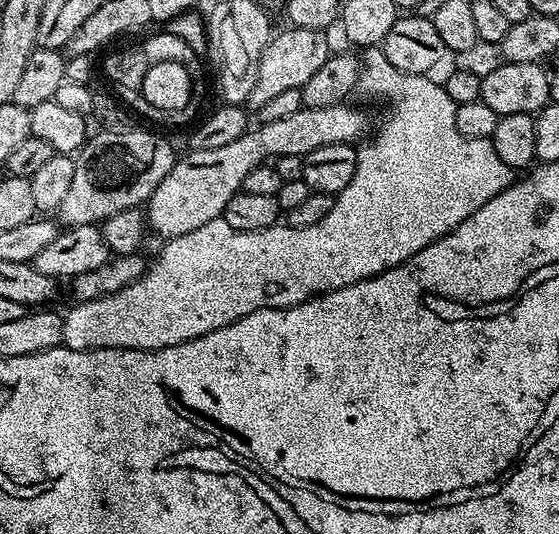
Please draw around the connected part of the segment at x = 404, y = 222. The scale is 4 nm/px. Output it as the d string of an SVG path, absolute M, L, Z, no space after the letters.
M380 46L364 48L361 76L357 78L357 91L360 94L365 94L369 99L382 99L385 103L393 103L393 108L390 109L385 124L378 129L377 136L375 136L375 131L372 138L362 142L357 147L355 177L351 177L351 185L347 185L347 189L343 189L337 194L333 200L331 213L327 213L327 217L323 217L323 221L319 221L319 225L307 225L307 229L278 225L258 231L240 231L239 229L231 229L231 225L227 225L227 221L222 218L207 221L207 225L199 225L199 229L191 229L191 233L183 233L179 237L168 240L164 244L165 248L158 253L157 260L154 263L152 260L146 266L145 274L141 275L131 285L119 289L117 293L104 295L98 299L83 301L82 303L74 302L73 308L69 312L66 310L63 315L64 346L76 351L90 351L104 347L130 347L136 351L158 351L164 347L179 345L183 341L191 341L195 337L203 337L215 329L223 329L227 325L247 317L247 313L255 313L261 307L294 307L300 303L306 303L314 295L324 295L326 291L355 285L359 281L382 275L387 269L398 267L400 263L407 262L411 257L415 257L415 253L427 249L427 245L431 245L436 239L442 239L444 235L451 233L460 223L467 221L467 217L471 217L476 211L483 209L483 205L487 205L487 201L491 201L491 197L503 193L503 189L507 189L510 183L514 182L515 172L513 168L508 167L499 158L499 153L495 153L492 139L468 139L463 137L463 133L459 133L459 125L455 125L457 103L451 101L451 97L447 97L444 86L438 80L436 83L433 77L429 75L408 75L395 69L395 65L391 65L391 61L387 61L385 52Z

